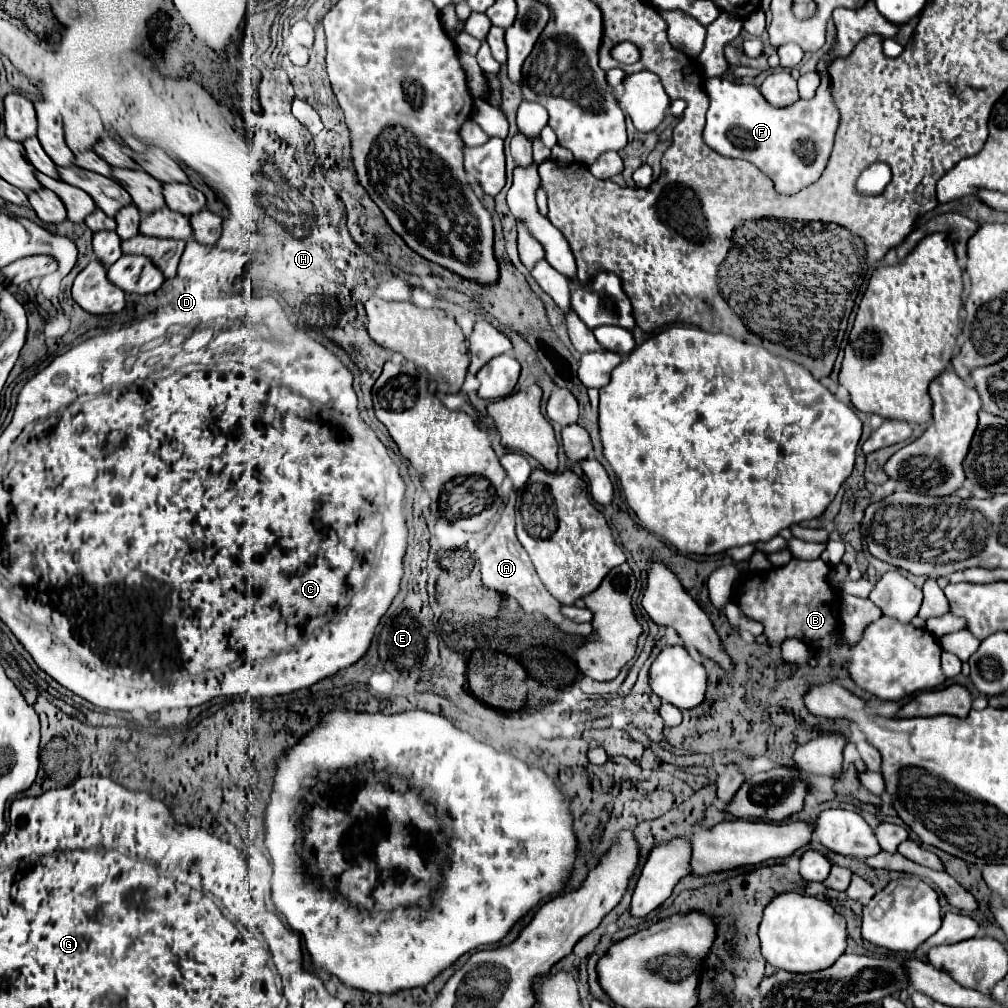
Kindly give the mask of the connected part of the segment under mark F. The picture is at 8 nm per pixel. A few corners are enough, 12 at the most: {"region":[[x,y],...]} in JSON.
{"region":[[828,73],[812,99],[706,81],[704,141],[784,195],[818,181],[838,127]]}

